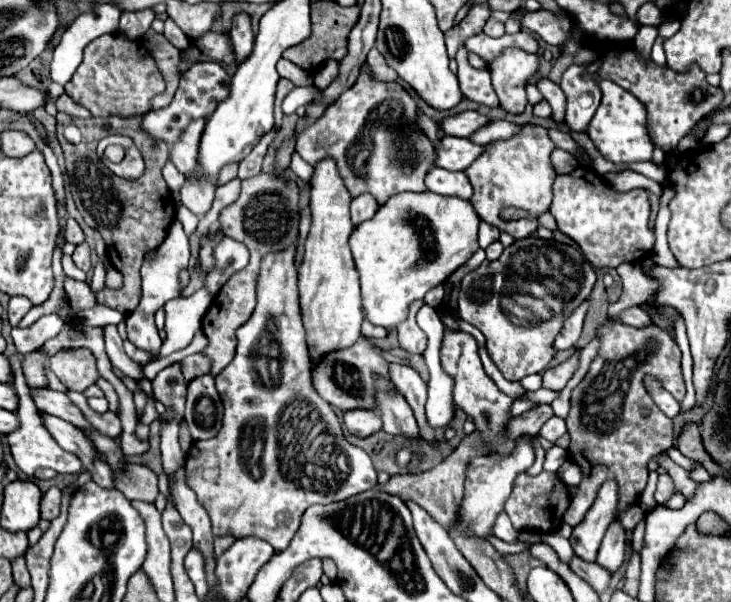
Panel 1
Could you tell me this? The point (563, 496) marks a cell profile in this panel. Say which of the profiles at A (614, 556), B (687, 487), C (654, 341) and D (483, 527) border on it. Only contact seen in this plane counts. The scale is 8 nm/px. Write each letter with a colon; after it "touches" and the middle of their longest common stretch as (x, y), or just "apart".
A: apart
B: apart
C: touches (567, 509)
D: touches (511, 488)

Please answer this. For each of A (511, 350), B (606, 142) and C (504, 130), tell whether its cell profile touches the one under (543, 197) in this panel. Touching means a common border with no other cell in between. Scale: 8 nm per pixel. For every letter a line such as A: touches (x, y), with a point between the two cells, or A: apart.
A: touches (525, 238)
B: apart
C: touches (506, 139)

